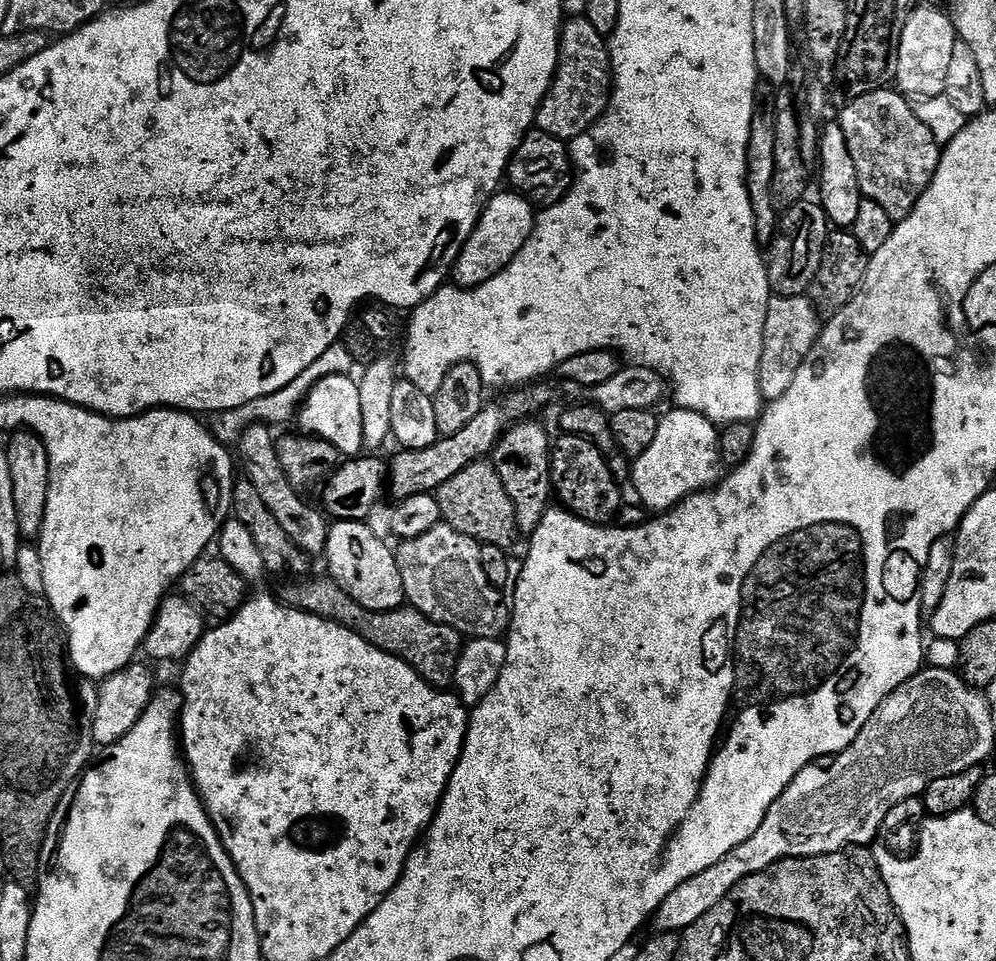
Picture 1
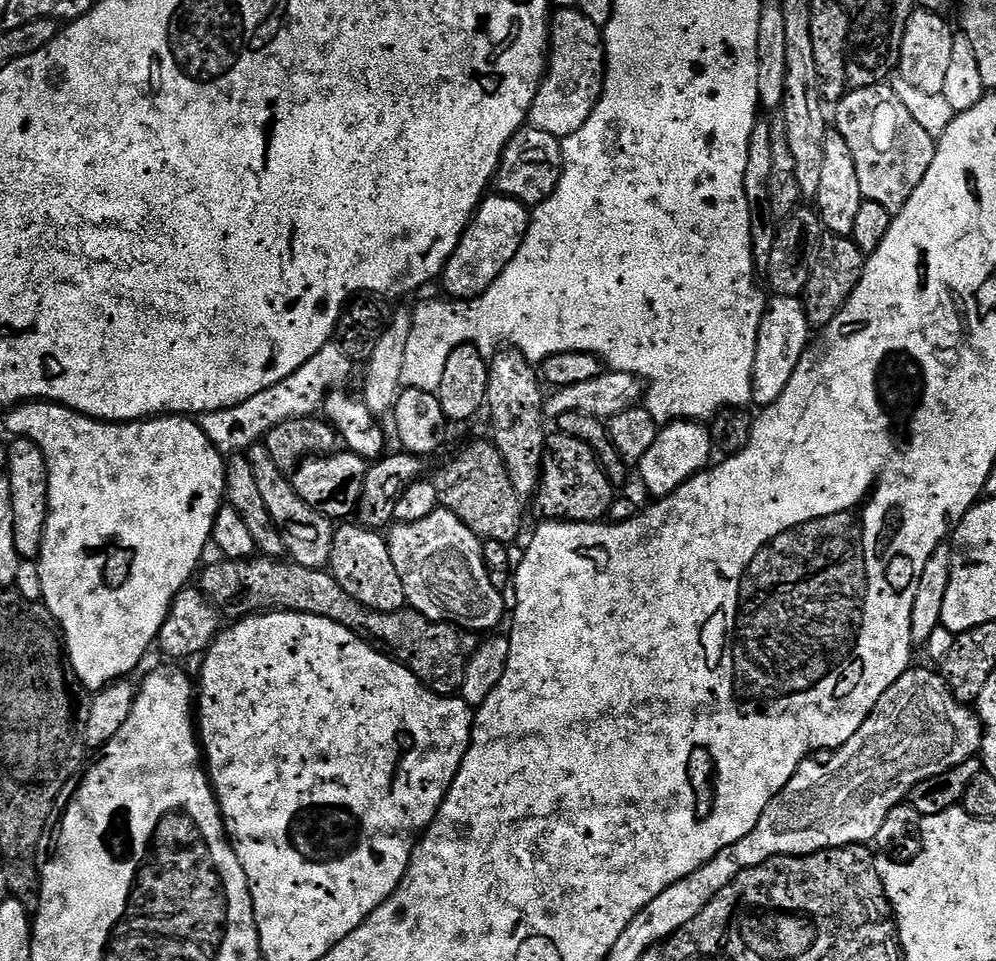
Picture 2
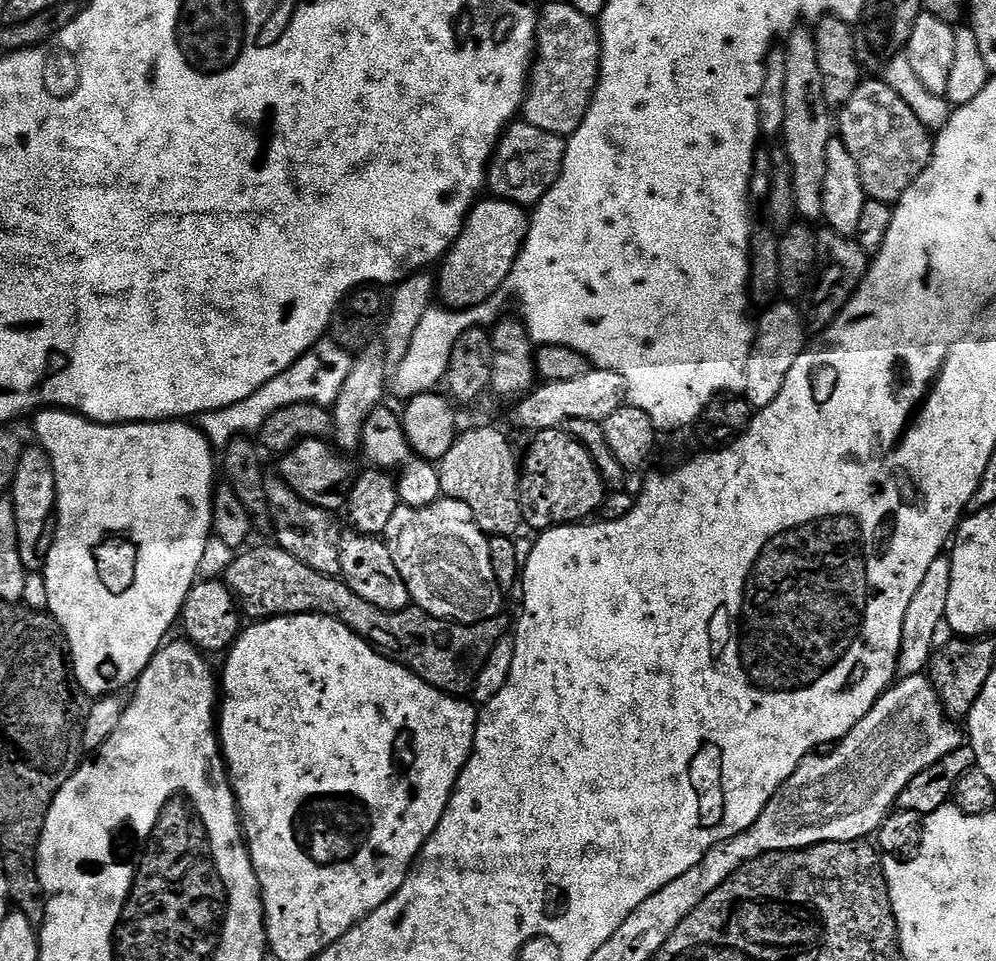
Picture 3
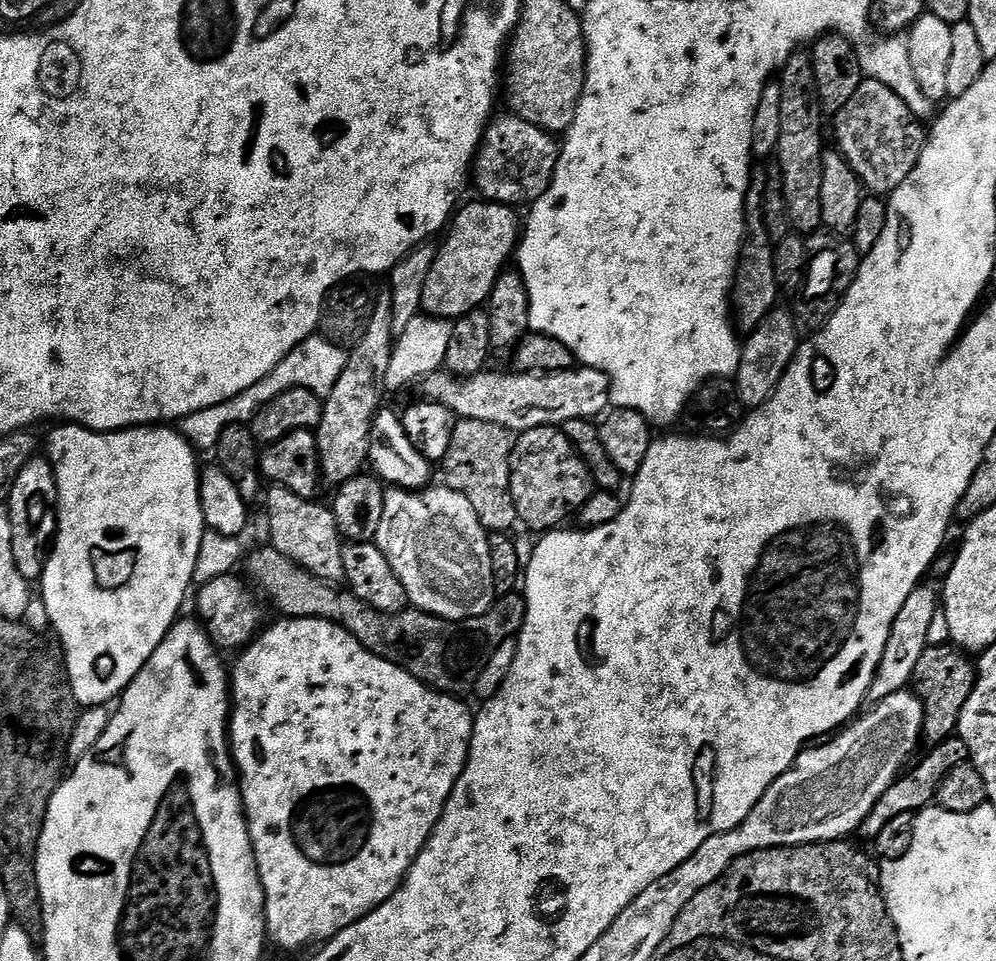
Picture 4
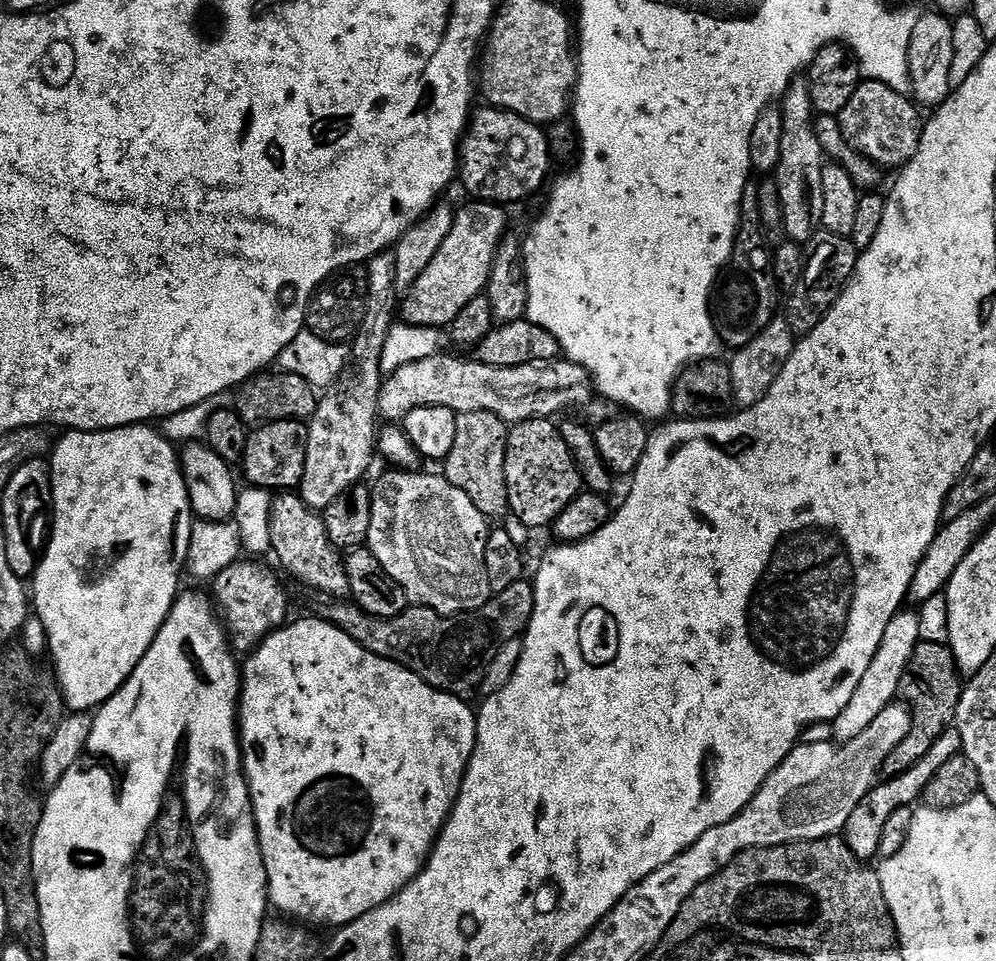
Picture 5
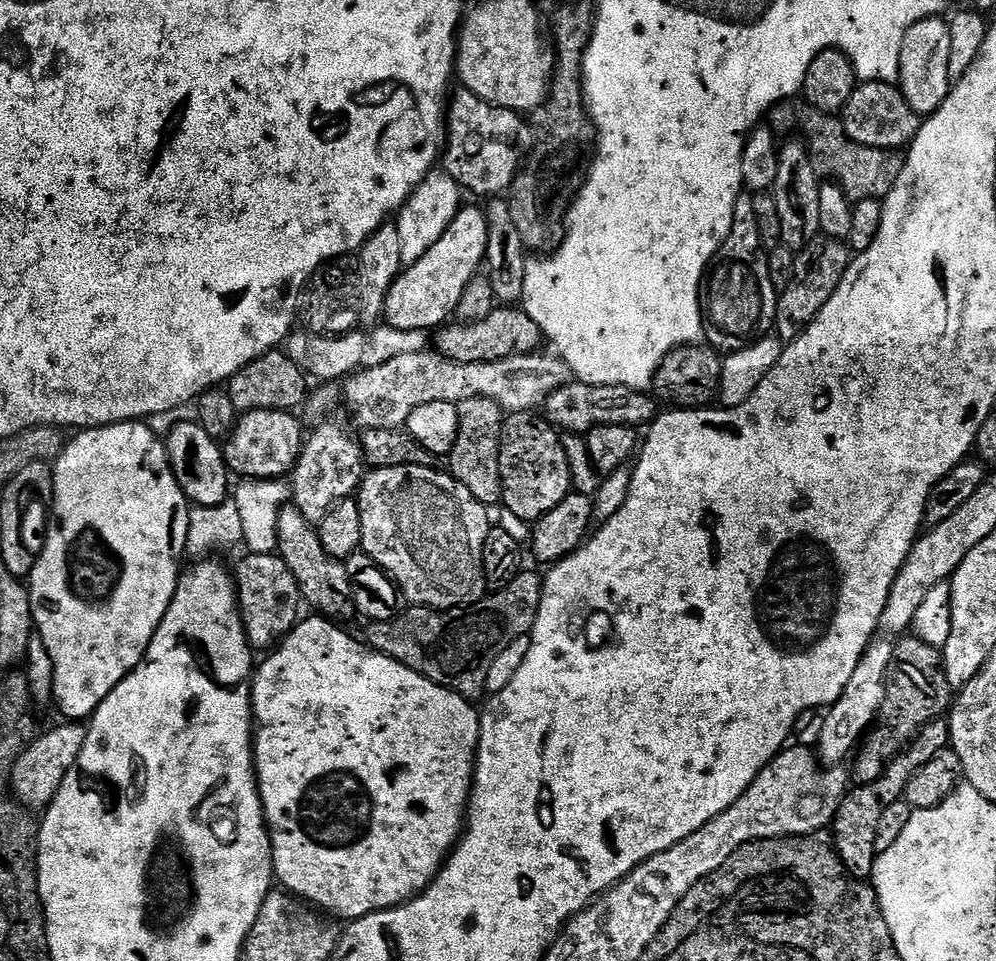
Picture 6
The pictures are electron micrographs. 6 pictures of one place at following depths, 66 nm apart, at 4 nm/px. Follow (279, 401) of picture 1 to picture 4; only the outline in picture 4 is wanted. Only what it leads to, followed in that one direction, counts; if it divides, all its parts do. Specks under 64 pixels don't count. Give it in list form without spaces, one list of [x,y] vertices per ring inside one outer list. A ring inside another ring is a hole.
[[[313,334],[299,343],[266,378],[260,379],[250,390],[227,399],[217,406],[207,407],[206,410],[195,411],[194,414],[184,416],[178,422],[178,430],[197,451],[213,451],[222,429],[229,424],[251,423],[256,412],[286,390],[304,388],[321,398],[328,396],[348,365],[348,353],[343,345],[330,343],[323,335]]]

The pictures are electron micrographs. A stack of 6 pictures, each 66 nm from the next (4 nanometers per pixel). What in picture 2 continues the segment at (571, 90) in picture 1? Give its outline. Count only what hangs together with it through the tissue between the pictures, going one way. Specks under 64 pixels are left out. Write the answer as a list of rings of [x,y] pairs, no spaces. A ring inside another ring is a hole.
[[[577,7],[559,9],[550,20],[546,71],[528,111],[528,124],[557,138],[582,130],[604,89],[605,63],[601,25],[590,22]]]

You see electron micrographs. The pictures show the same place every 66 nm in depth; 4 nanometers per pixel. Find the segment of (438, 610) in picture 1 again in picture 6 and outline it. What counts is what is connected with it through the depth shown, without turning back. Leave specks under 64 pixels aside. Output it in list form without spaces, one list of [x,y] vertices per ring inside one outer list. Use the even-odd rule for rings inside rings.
[[[403,464],[402,466],[390,466],[389,468],[372,468],[360,482],[358,499],[362,510],[362,552],[368,555],[373,562],[395,581],[396,587],[403,595],[403,599],[412,606],[423,606],[437,610],[450,608],[463,608],[474,602],[478,602],[486,595],[486,581],[484,578],[484,547],[486,546],[486,534],[490,527],[488,521],[489,509],[466,490],[466,486],[458,483],[447,471],[440,472],[439,467],[427,468],[417,464]]]

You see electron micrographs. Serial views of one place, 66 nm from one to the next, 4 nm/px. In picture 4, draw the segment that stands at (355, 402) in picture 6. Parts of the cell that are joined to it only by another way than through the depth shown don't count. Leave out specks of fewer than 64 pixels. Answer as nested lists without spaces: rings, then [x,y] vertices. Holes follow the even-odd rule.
[[[573,366],[561,372],[512,370],[509,376],[499,376],[496,372],[485,370],[467,378],[453,376],[447,370],[439,370],[425,376],[422,387],[423,399],[446,406],[453,416],[461,420],[494,422],[512,434],[547,424],[563,426],[574,418],[592,420],[599,417],[610,404],[608,376],[602,374],[602,370],[583,366]]]

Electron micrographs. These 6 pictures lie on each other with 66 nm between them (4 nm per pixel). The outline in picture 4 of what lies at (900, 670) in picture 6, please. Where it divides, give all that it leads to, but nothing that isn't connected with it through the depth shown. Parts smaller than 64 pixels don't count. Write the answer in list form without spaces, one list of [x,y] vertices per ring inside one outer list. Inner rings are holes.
[[[951,643],[930,646],[918,658],[916,675],[914,677],[914,691],[924,703],[924,734],[923,739],[929,740],[929,745],[941,744],[949,739],[959,729],[962,706],[966,706],[966,698],[976,685],[977,665],[968,660],[961,649]]]

